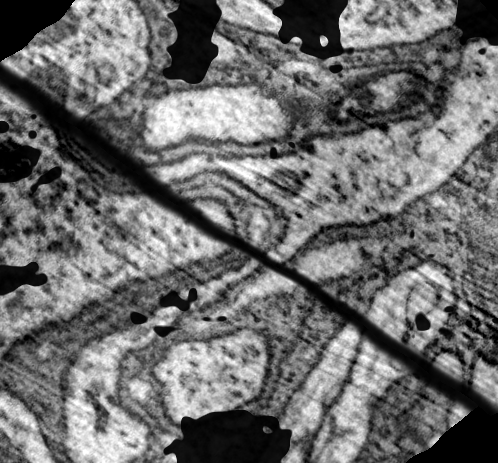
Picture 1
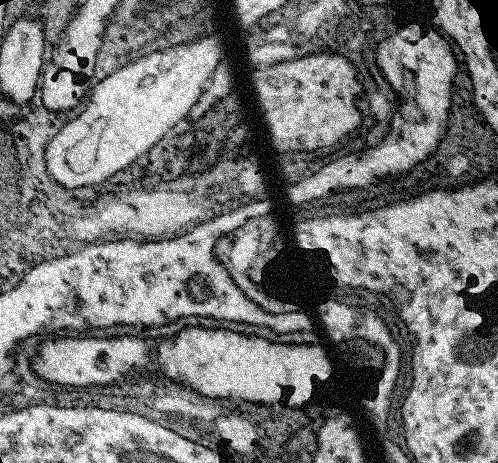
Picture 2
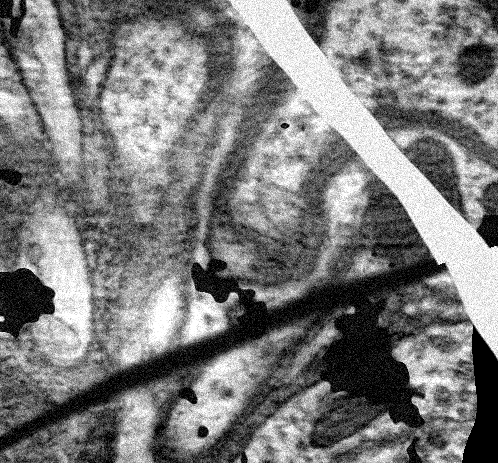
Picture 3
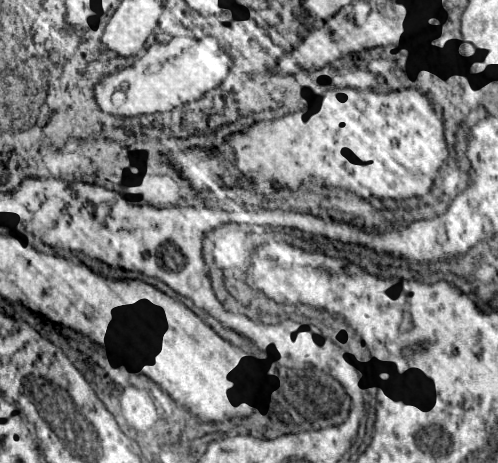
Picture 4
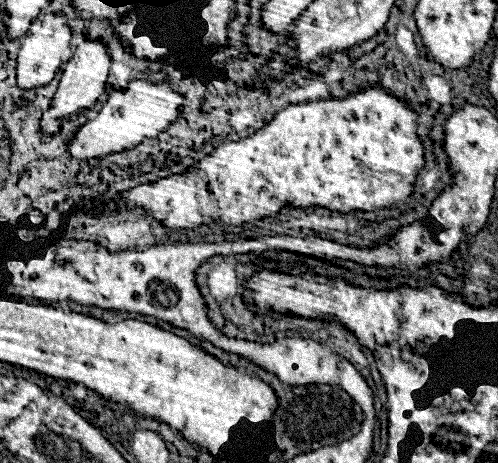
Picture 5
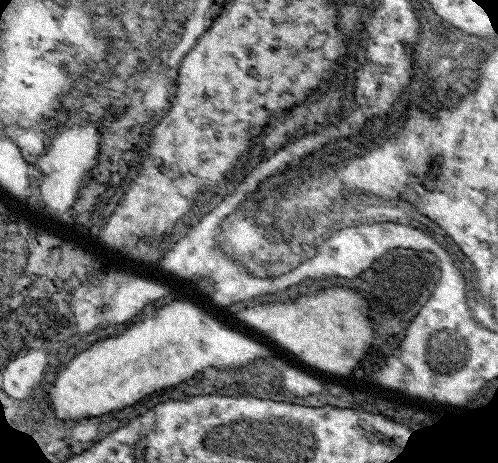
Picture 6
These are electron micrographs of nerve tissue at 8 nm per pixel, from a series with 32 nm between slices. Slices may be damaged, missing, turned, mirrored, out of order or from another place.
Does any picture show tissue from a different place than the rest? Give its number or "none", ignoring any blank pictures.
none

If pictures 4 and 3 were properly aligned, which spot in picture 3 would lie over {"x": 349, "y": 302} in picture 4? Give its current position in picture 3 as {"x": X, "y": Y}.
{"x": 303, "y": 138}

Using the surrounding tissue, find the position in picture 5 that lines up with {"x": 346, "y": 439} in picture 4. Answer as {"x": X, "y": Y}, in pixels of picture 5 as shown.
{"x": 360, "y": 449}

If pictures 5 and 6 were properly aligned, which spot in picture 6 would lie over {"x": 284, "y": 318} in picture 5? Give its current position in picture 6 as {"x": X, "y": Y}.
{"x": 312, "y": 226}

